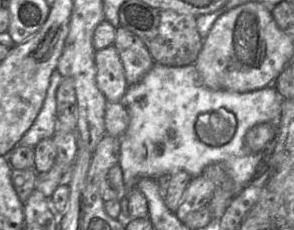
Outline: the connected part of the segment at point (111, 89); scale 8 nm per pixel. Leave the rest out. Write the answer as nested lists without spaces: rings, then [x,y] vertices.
[[[111,45],[95,52],[96,85],[108,102],[122,101],[129,86],[117,49]]]

